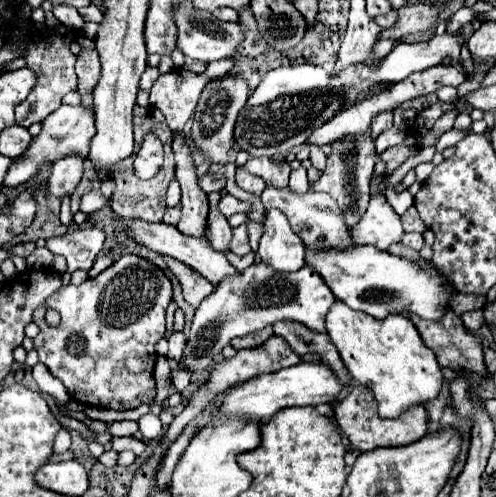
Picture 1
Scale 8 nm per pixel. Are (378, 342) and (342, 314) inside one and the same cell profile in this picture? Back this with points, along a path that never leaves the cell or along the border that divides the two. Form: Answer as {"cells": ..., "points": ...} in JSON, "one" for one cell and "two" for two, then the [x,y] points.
{"cells":"one","points":[[359,325]]}

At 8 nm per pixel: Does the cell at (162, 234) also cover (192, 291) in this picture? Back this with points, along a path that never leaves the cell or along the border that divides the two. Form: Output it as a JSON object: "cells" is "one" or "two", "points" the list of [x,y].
{"cells":"two","points":[[162,255],[172,256],[183,264],[187,264],[187,266],[199,272],[201,276],[204,276],[214,285]]}

